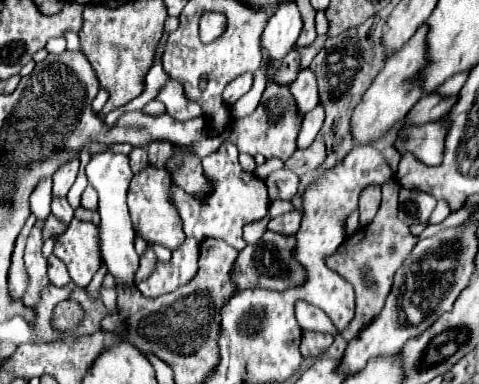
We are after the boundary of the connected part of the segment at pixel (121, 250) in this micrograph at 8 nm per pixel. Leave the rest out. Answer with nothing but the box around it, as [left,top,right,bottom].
[85,152,139,286]

